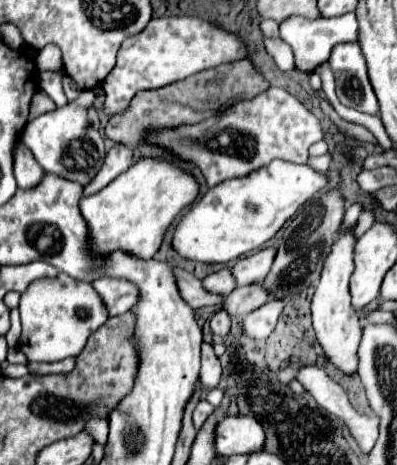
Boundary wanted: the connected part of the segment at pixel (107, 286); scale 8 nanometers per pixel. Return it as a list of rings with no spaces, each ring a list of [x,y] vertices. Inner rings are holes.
[[[98,278],[92,282],[94,290],[102,296],[110,316],[128,312],[138,302],[138,288],[122,278]]]

